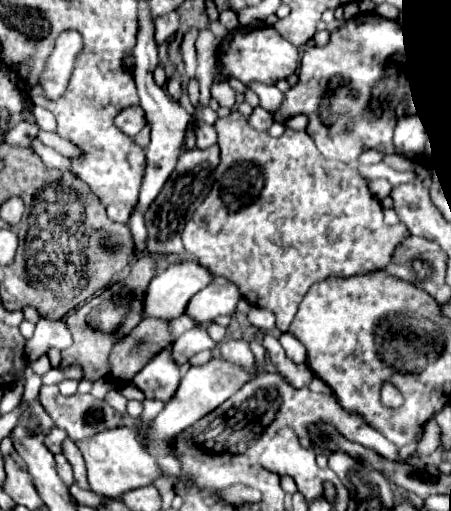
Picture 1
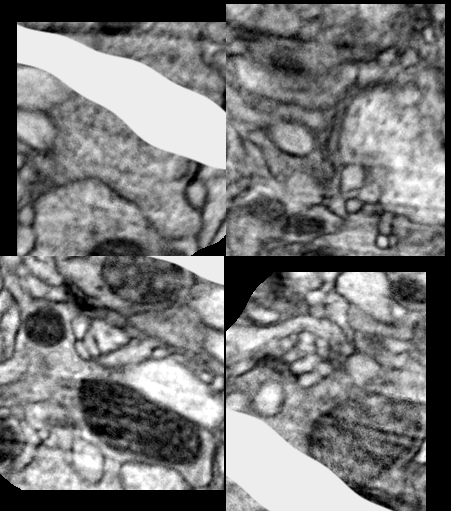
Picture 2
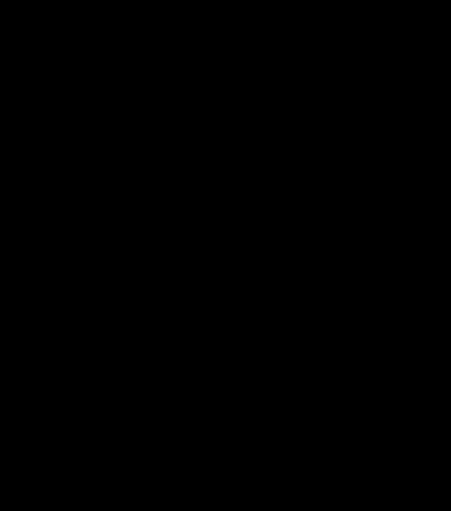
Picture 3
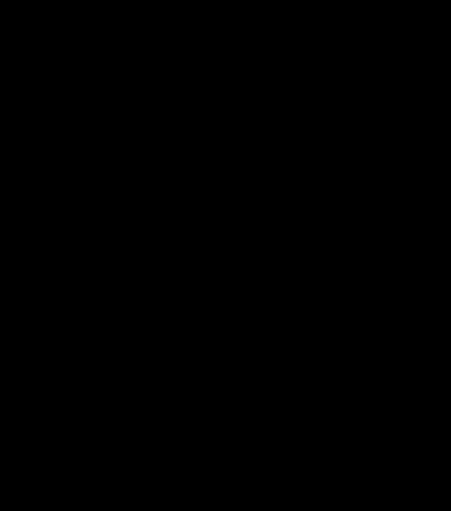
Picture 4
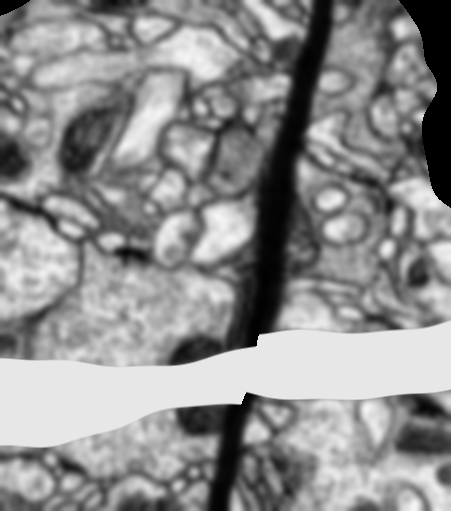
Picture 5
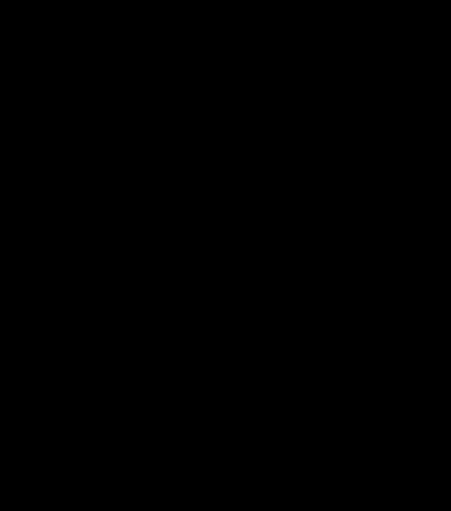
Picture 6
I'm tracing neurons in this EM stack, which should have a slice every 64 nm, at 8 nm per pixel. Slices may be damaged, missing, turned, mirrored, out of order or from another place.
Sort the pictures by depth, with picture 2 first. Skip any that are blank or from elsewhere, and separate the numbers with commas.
2, 1, 5

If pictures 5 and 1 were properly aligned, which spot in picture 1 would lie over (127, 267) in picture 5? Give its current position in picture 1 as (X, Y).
(257, 292)

